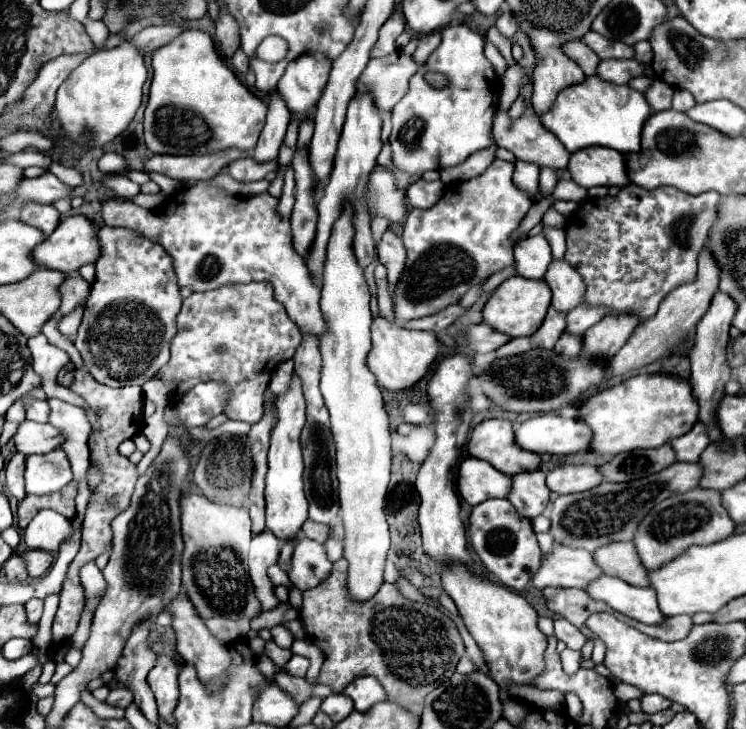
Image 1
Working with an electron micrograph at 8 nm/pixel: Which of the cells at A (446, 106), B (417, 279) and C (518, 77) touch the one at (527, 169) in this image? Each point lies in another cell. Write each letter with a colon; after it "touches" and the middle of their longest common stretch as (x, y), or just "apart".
A: apart
B: touches (518, 185)
C: apart

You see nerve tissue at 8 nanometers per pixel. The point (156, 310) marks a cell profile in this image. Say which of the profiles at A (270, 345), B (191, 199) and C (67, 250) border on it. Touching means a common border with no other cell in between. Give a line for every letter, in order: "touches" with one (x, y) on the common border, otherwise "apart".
A: touches (170, 341)
B: touches (153, 241)
C: touches (99, 245)

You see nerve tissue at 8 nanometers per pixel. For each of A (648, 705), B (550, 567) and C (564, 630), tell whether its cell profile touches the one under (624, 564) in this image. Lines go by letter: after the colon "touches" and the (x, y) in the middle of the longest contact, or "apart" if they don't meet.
A: apart
B: touches (598, 563)
C: apart

